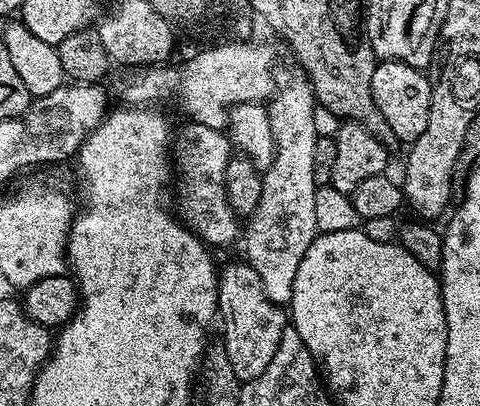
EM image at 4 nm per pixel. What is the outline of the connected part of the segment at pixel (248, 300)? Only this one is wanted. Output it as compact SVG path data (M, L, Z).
M248 262L222 267L217 282L219 320L225 323L223 347L238 381L254 380L267 370L267 362L279 348L279 338L287 327L287 312L280 304L272 304L259 282L259 274Z

